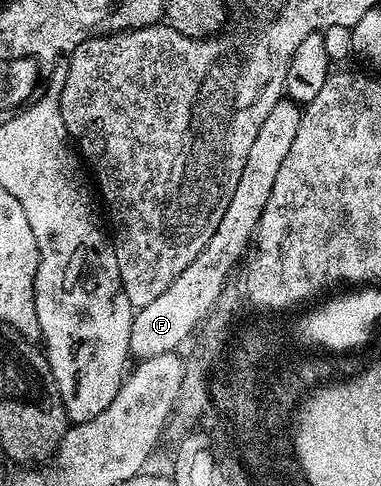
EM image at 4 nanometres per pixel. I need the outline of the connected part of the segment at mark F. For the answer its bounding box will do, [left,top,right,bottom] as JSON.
[128,99,301,362]

